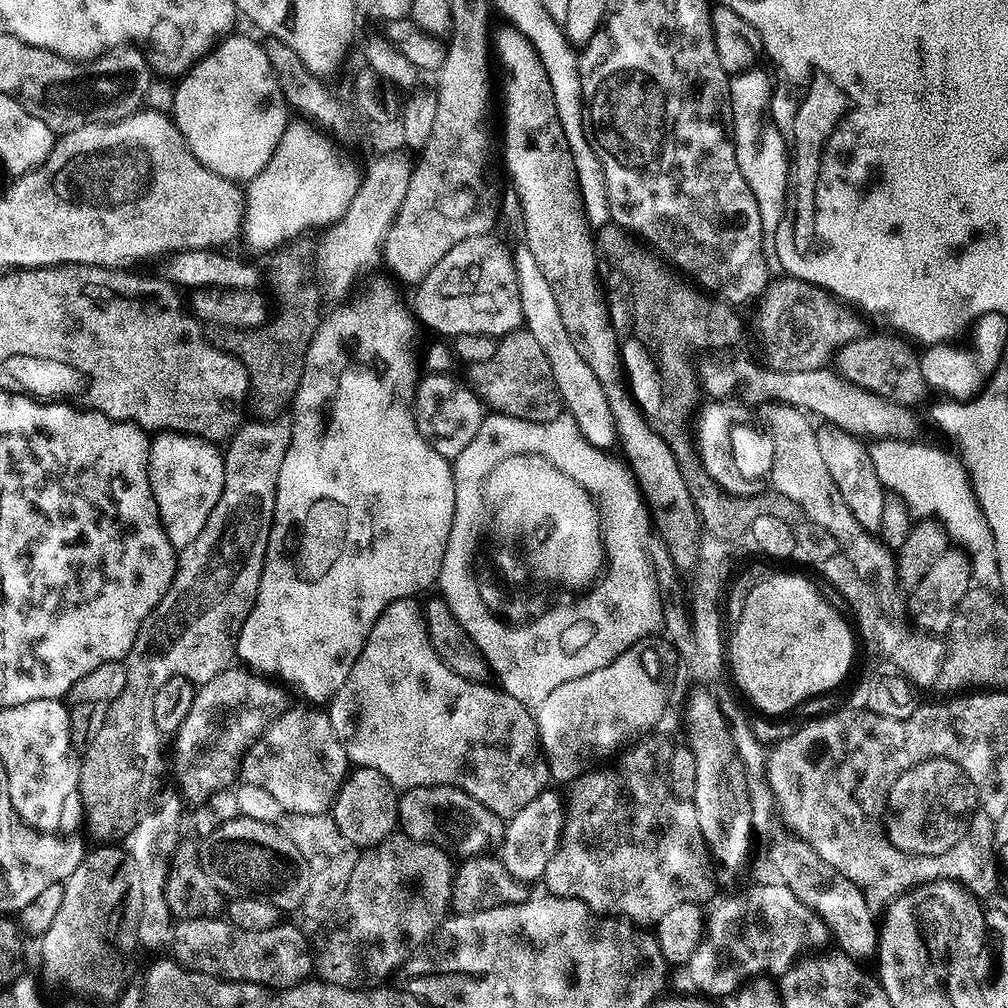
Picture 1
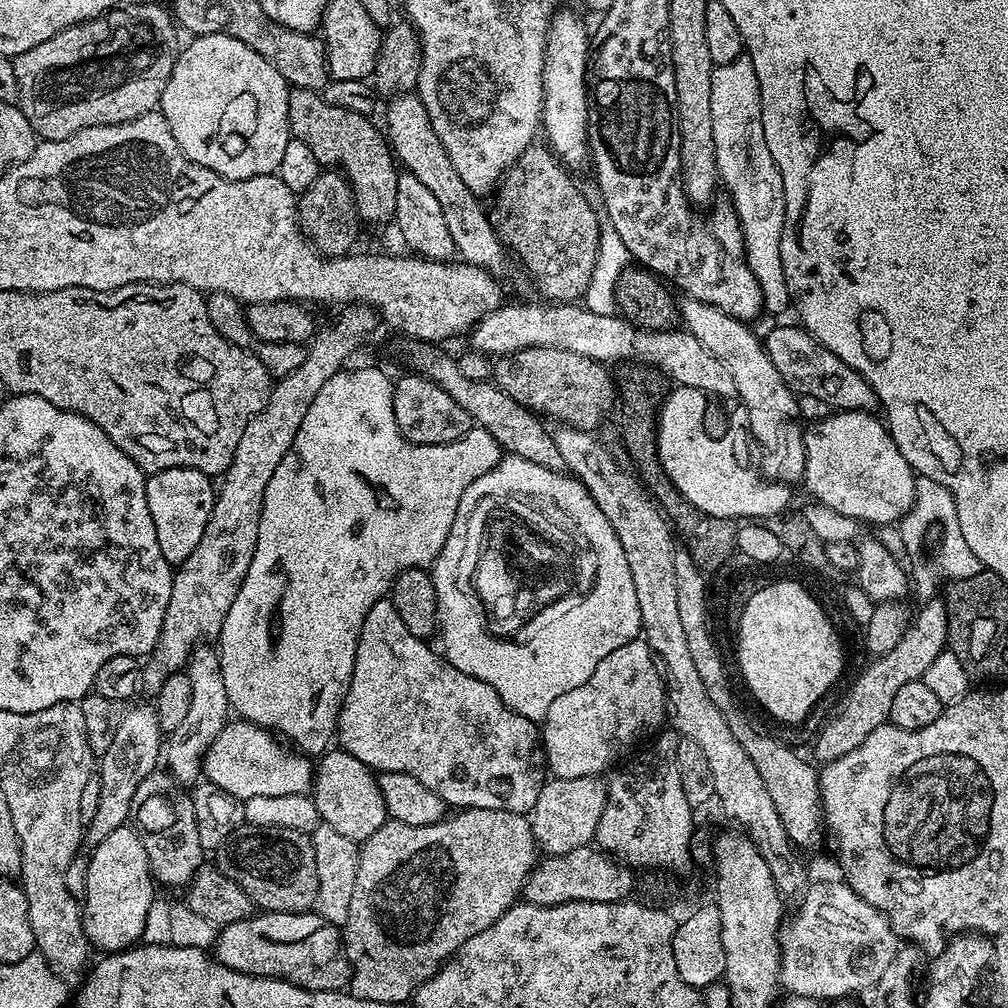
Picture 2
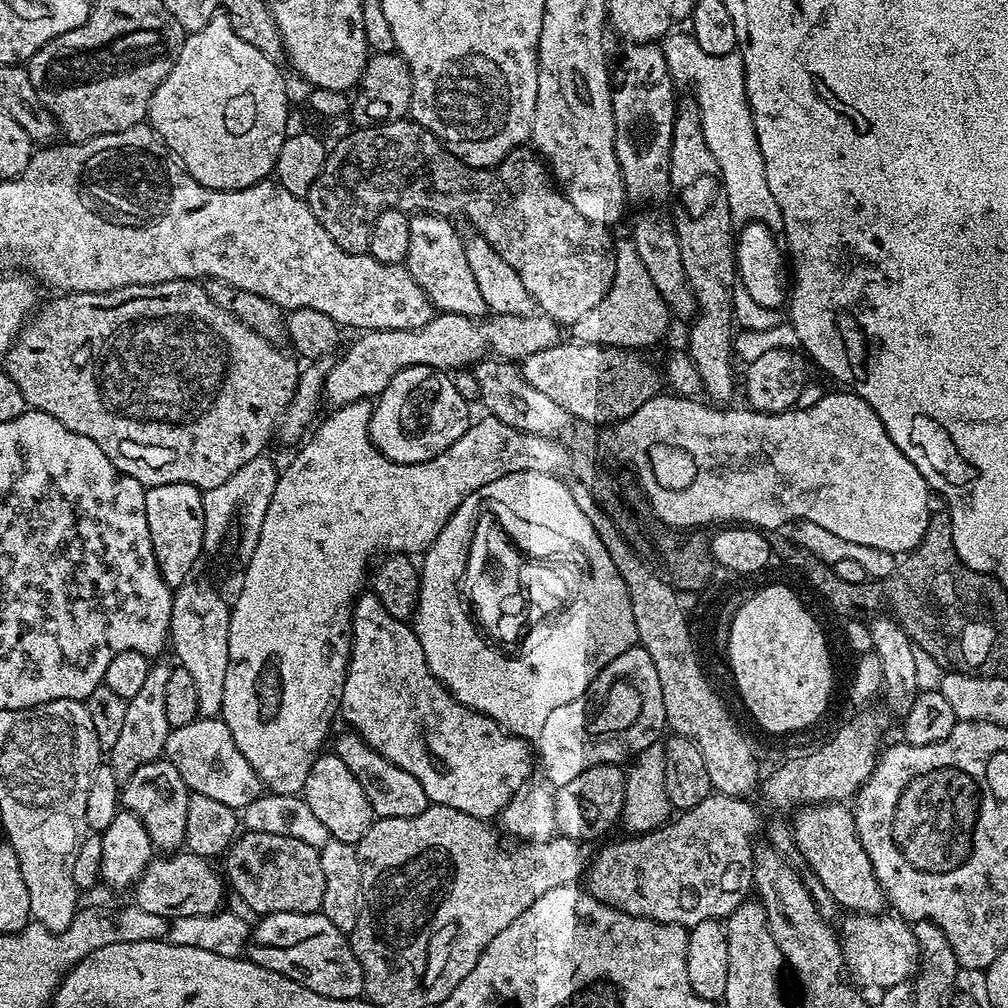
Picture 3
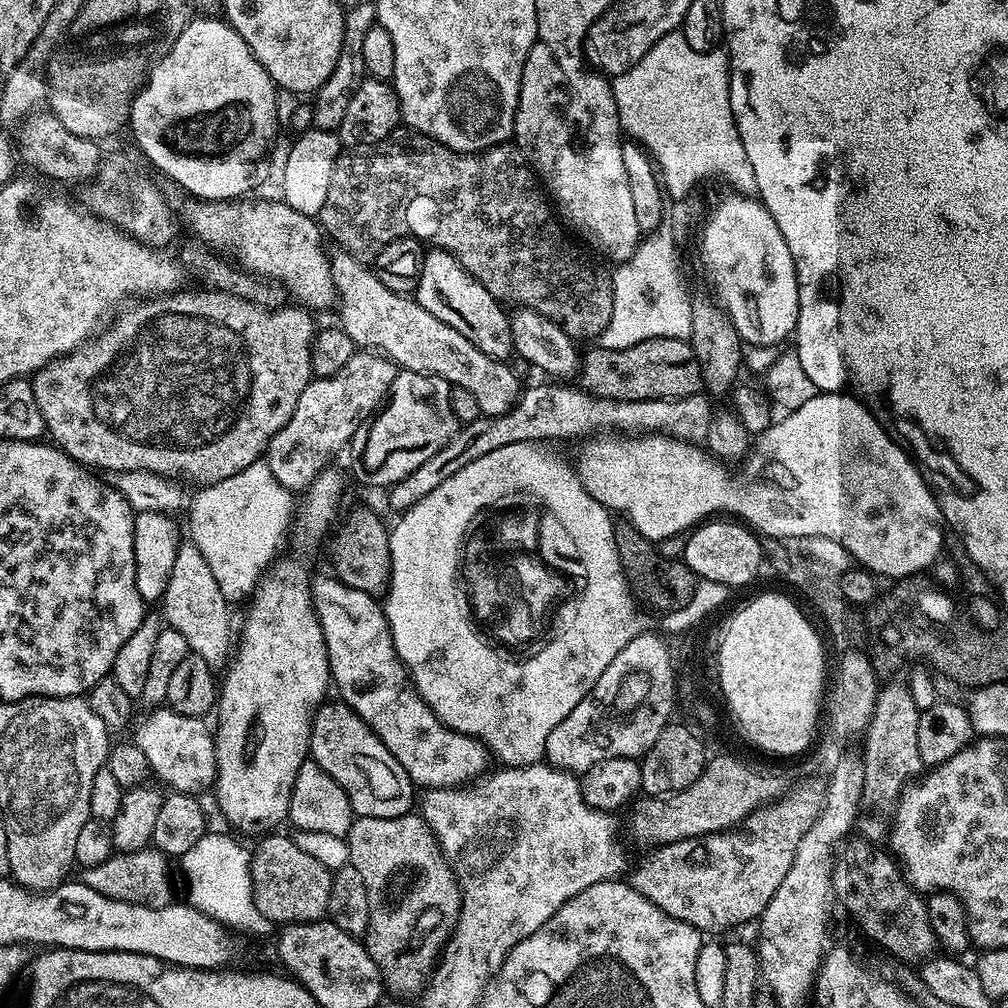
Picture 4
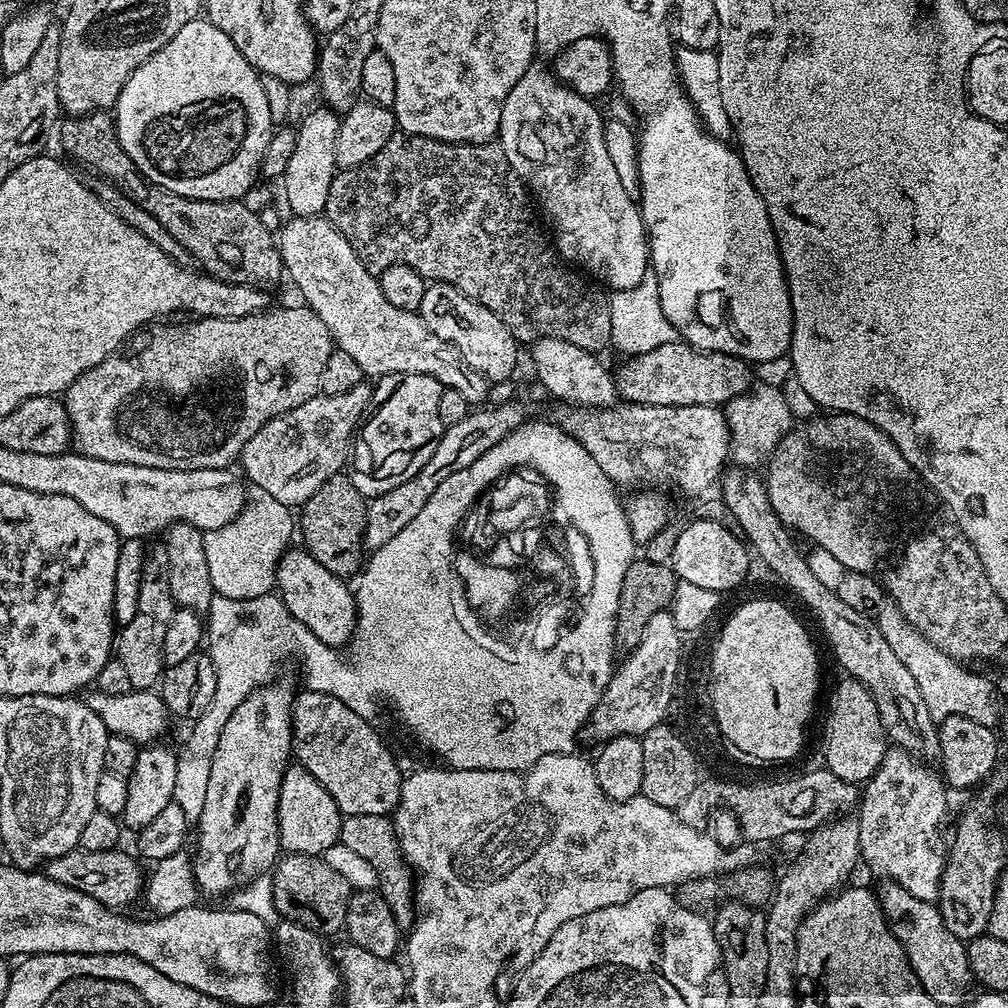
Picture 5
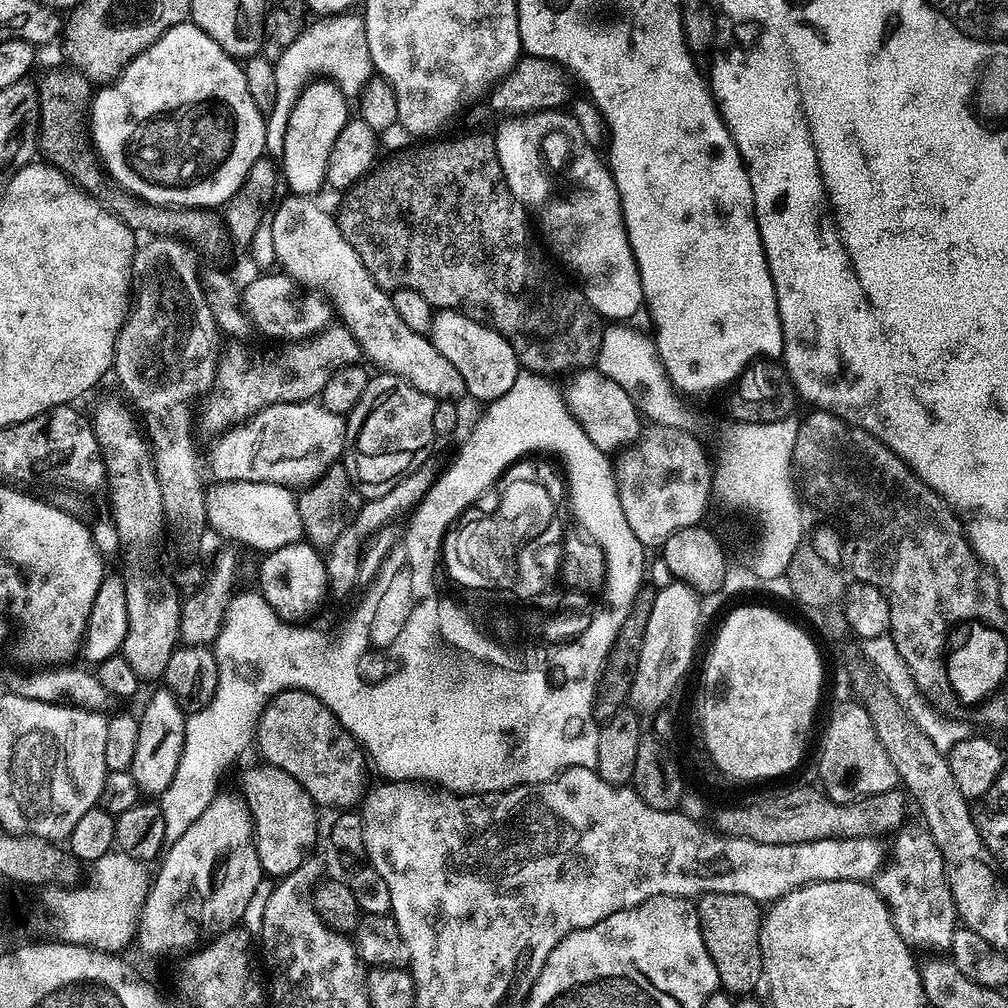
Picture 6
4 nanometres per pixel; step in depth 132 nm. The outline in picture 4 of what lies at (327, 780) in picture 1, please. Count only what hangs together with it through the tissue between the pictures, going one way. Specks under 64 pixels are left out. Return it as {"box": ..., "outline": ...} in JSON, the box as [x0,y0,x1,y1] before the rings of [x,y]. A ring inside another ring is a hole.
{"box":[134,706,217,794],"outline":[[[167,706],[157,707],[140,724],[134,736],[134,742],[142,754],[146,754],[146,762],[152,767],[151,775],[156,776],[164,784],[169,784],[169,789],[189,794],[200,794],[203,788],[211,789],[217,780],[216,742],[213,733],[204,725],[205,721],[199,716],[183,716],[173,712]]]}

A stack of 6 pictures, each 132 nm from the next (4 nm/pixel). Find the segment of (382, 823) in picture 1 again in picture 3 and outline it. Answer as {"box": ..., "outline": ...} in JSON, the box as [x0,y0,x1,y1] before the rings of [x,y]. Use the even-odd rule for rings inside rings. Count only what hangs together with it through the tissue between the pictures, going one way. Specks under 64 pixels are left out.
{"box":[302,754,374,845],"outline":[[[335,754],[317,756],[314,766],[310,766],[310,774],[306,774],[302,795],[306,806],[310,806],[311,812],[322,821],[322,826],[326,826],[331,839],[357,845],[366,830],[370,830],[374,819],[370,798],[366,798],[366,790],[362,790],[362,782],[354,778],[350,766]]]}

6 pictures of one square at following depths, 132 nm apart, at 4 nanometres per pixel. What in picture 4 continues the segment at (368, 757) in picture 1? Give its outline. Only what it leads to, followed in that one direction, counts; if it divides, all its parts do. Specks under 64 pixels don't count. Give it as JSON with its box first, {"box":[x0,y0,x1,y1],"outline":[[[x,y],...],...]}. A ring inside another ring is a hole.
{"box":[311,576,489,790],"outline":[[[320,576],[317,580],[315,577],[311,581],[312,604],[326,638],[332,684],[335,691],[336,688],[340,691],[337,692],[339,699],[354,709],[358,718],[374,730],[386,750],[402,762],[413,785],[420,787],[421,784],[424,790],[458,788],[467,785],[470,782],[467,780],[483,777],[489,771],[489,748],[473,736],[447,728],[421,698],[396,653],[388,616],[381,601],[328,576]]]}

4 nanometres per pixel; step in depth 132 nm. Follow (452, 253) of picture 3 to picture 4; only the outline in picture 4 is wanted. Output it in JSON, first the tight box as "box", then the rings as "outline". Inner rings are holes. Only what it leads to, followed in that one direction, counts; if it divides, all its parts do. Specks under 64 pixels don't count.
{"box":[414,247,513,361],"outline":[[[433,247],[423,253],[419,275],[415,278],[414,299],[420,303],[438,322],[446,322],[446,326],[454,326],[462,338],[474,342],[482,354],[495,360],[507,361],[513,355],[512,331],[510,316],[503,312],[501,301],[482,286],[464,269],[455,257],[440,247]]]}

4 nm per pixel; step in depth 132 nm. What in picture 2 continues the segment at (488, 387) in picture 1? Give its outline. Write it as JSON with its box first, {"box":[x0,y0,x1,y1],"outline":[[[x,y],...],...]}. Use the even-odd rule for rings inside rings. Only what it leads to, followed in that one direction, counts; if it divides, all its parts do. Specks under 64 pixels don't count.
{"box":[494,346,618,430],"outline":[[[534,346],[523,348],[517,352],[508,352],[505,356],[499,357],[494,364],[494,383],[514,402],[518,402],[523,408],[531,408],[533,412],[549,421],[560,420],[561,425],[570,428],[582,428],[585,430],[596,430],[603,418],[604,412],[613,408],[614,401],[618,396],[617,385],[612,385],[612,376],[607,367],[598,360],[591,360],[585,356],[579,356],[566,350],[547,348],[546,346]]]}

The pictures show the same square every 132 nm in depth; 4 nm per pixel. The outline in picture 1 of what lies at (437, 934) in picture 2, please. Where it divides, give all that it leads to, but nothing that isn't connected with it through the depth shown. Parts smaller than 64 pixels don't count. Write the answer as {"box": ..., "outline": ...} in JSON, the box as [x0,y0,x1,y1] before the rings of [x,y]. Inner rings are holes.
{"box":[318,834,454,988],"outline":[[[393,834],[387,836],[382,842],[378,842],[373,848],[365,848],[360,853],[358,862],[354,866],[354,875],[350,877],[350,886],[346,890],[346,898],[344,899],[344,908],[348,917],[344,920],[341,928],[336,928],[328,936],[328,941],[324,944],[324,949],[318,952],[318,976],[326,984],[337,984],[343,988],[374,988],[383,985],[396,971],[403,969],[408,961],[413,959],[421,951],[420,948],[432,935],[435,937],[441,931],[442,925],[449,919],[448,899],[454,896],[454,872],[452,876],[452,860],[453,857],[441,845],[429,843],[426,840],[415,840],[410,836],[403,834]]]}

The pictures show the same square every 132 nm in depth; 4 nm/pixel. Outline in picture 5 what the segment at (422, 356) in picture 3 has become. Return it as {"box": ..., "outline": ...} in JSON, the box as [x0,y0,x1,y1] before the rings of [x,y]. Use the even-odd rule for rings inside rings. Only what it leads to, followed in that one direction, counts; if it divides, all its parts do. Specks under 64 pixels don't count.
{"box":[239,382,372,510],"outline":[[[361,382],[352,390],[346,390],[346,394],[333,396],[317,394],[302,402],[302,406],[275,416],[273,420],[266,422],[266,426],[262,426],[262,430],[258,430],[258,434],[254,434],[254,438],[250,438],[250,442],[246,442],[239,459],[239,463],[244,464],[243,475],[245,477],[248,475],[257,484],[255,487],[259,491],[270,494],[291,510],[299,509],[311,498],[314,490],[318,490],[318,486],[326,482],[326,478],[337,475],[343,469],[340,468],[343,464],[345,467],[350,456],[350,445],[356,426],[360,422],[360,415],[363,414],[371,397],[372,388],[367,383]]]}

